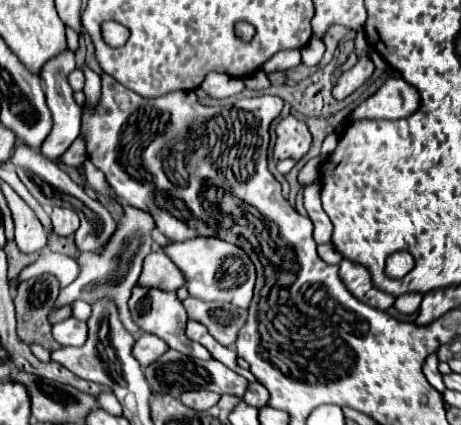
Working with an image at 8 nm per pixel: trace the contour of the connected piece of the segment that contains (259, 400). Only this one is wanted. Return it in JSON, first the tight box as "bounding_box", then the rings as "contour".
{"bounding_box":[243,383,269,409],"contour":[[[251,383],[249,391],[245,393],[243,399],[245,399],[249,405],[261,409],[261,407],[265,407],[265,405],[269,403],[269,391],[267,391],[261,383]]]}

